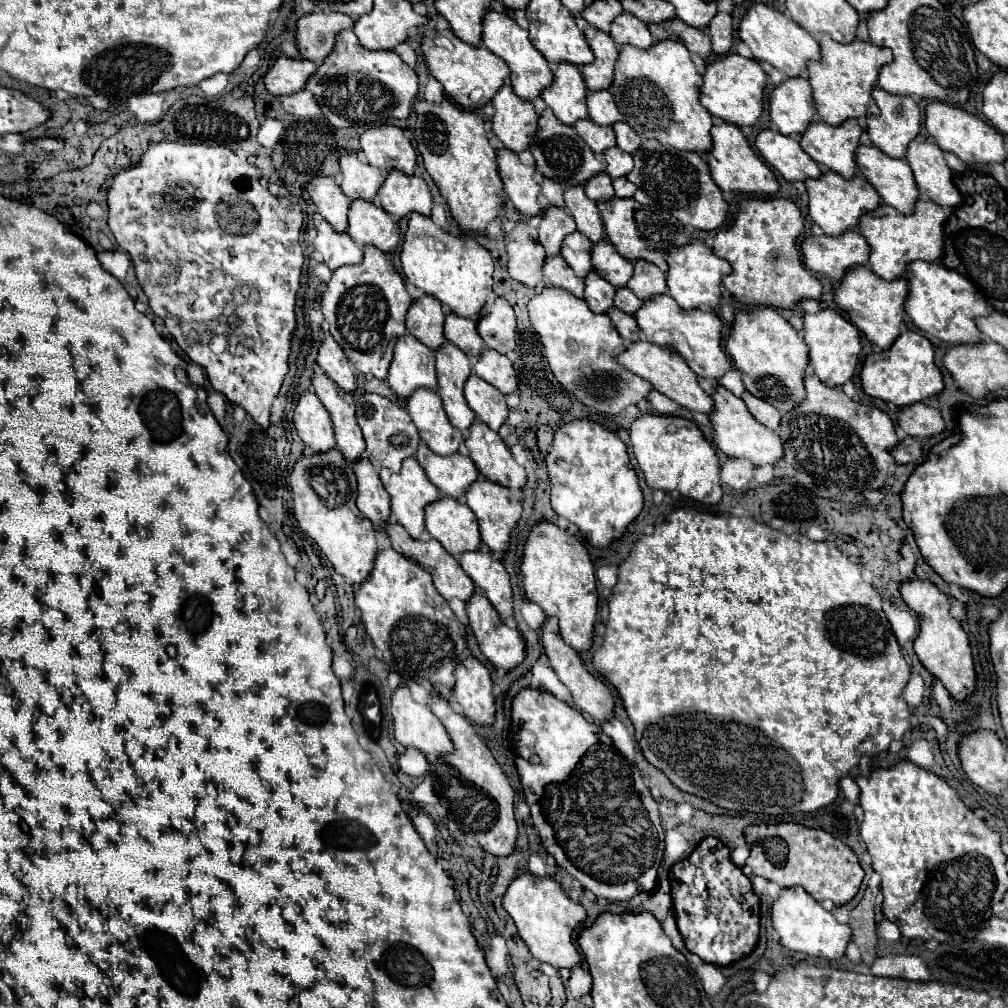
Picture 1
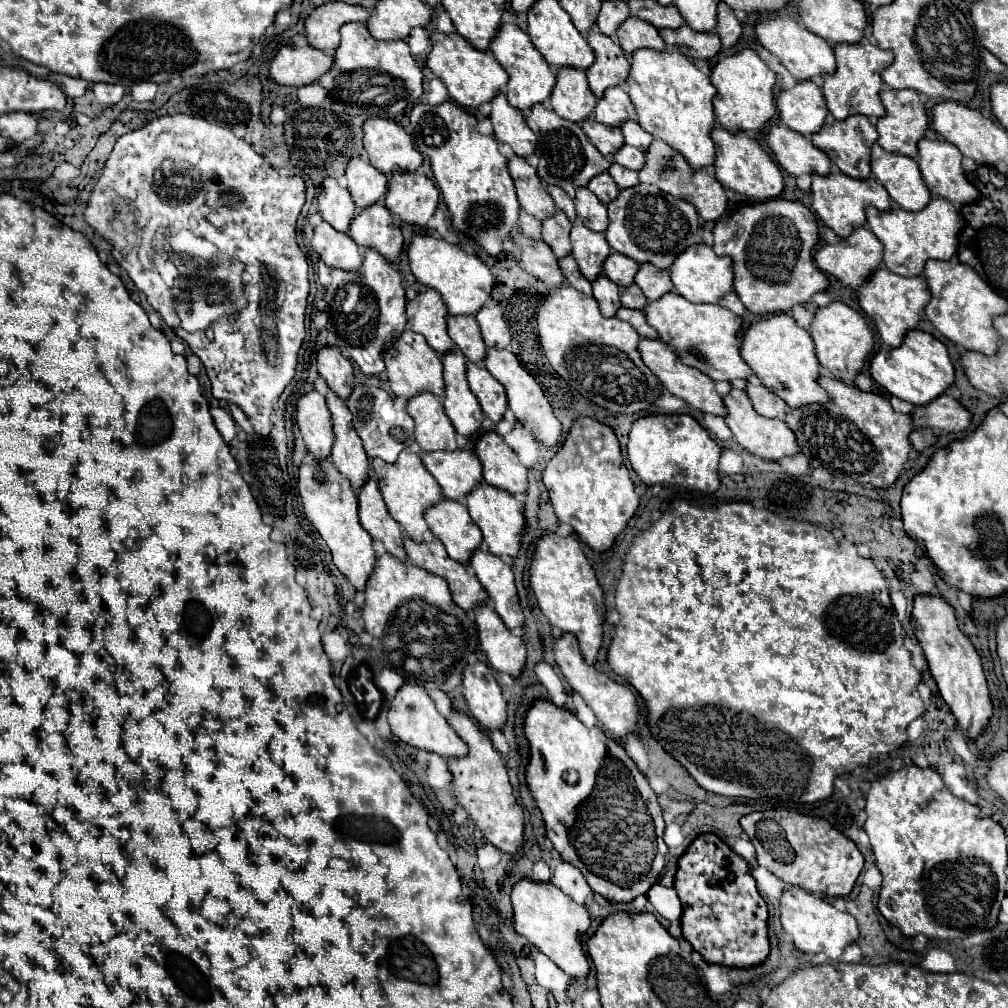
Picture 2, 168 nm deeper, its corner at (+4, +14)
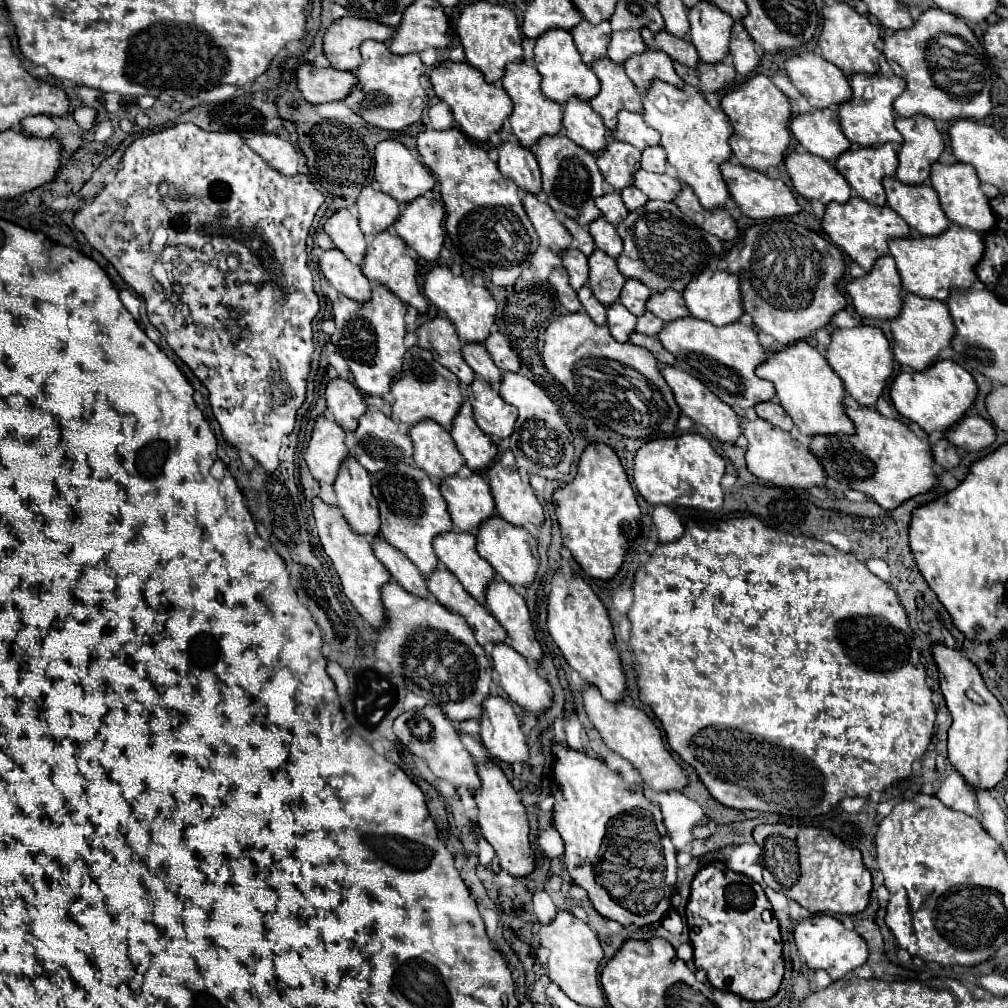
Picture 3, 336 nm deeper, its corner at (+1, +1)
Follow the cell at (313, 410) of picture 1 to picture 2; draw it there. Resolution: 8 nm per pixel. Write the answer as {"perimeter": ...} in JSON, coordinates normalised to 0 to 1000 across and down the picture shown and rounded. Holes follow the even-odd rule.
{"perimeter":[[[310,387],[296,397],[294,405],[296,405],[294,419],[306,448],[313,456],[325,454],[331,438],[331,427],[329,427],[329,413],[323,403],[323,395],[313,387]]]}

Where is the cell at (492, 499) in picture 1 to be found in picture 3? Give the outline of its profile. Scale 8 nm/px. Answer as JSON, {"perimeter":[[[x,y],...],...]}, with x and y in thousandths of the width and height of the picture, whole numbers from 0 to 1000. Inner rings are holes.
{"perimeter":[[[489,511],[489,513],[481,515],[473,525],[473,547],[479,555],[483,555],[487,559],[487,563],[499,576],[503,576],[507,580],[511,580],[511,578],[525,580],[525,578],[529,578],[533,561],[535,561],[533,553],[527,547],[525,535],[527,535],[527,529],[521,523],[509,521],[505,517],[499,517],[499,513]]]}

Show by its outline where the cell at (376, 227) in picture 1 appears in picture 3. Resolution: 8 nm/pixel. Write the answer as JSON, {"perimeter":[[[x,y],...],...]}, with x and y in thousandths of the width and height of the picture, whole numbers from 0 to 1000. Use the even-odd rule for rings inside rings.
{"perimeter":[[[386,229],[374,231],[374,233],[366,239],[366,243],[364,243],[364,251],[362,251],[358,269],[362,271],[362,275],[364,275],[368,281],[378,281],[378,283],[386,285],[398,299],[402,299],[404,303],[410,303],[416,311],[422,311],[422,309],[424,309],[424,299],[422,299],[422,295],[416,291],[414,277],[412,277],[414,259],[410,257],[410,253],[406,251],[404,243],[402,243],[394,233],[388,233]]]}

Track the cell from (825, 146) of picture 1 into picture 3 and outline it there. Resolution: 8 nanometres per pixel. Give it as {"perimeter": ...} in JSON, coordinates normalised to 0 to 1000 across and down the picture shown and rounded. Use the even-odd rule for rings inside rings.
{"perimeter":[[[876,142],[870,146],[852,146],[834,152],[828,168],[838,176],[844,188],[862,201],[878,203],[878,189],[874,178],[888,174],[890,150],[888,144]]]}

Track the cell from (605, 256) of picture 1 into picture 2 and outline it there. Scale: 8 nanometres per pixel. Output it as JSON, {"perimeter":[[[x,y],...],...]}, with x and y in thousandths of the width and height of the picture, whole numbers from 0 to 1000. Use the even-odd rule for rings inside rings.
{"perimeter":[[[607,250],[599,260],[599,272],[607,280],[611,280],[615,286],[629,282],[629,274],[631,274],[633,266],[635,266],[635,262],[631,262],[629,258],[623,258],[623,254],[615,254],[611,250]]]}

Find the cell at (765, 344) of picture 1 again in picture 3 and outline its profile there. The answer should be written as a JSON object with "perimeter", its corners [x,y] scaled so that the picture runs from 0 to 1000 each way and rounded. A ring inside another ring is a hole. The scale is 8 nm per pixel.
{"perimeter":[[[789,338],[779,346],[765,350],[749,366],[749,372],[769,382],[775,404],[785,412],[787,420],[795,426],[797,432],[805,434],[811,430],[846,430],[846,420],[838,414],[836,408],[836,378],[826,370],[818,354],[801,338]]]}

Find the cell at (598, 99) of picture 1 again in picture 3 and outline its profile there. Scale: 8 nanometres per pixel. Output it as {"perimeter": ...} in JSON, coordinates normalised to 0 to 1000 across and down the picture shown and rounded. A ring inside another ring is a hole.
{"perimeter":[[[614,110],[612,126],[604,130],[604,136],[620,140],[632,148],[654,144],[654,132],[650,132],[650,128],[640,124],[636,112],[626,112],[626,110]]]}

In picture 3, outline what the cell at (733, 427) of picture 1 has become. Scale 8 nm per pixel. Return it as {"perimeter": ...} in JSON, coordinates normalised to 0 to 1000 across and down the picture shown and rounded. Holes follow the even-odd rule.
{"perimeter":[[[737,414],[737,432],[743,438],[743,443],[739,447],[739,457],[741,465],[755,477],[767,479],[767,481],[777,481],[777,483],[793,483],[793,485],[803,485],[803,483],[814,483],[818,479],[818,467],[813,463],[813,457],[803,449],[803,443],[797,438],[787,436],[781,428],[769,426],[765,420],[757,418],[751,414],[749,418]]]}

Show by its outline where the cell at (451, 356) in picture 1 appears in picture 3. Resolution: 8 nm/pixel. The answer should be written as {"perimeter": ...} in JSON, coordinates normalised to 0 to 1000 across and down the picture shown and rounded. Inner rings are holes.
{"perimeter":[[[463,394],[459,396],[455,410],[449,416],[447,434],[455,449],[461,453],[461,459],[467,467],[483,465],[487,457],[493,453],[493,443],[489,443],[487,436],[473,424],[469,416],[469,406]]]}

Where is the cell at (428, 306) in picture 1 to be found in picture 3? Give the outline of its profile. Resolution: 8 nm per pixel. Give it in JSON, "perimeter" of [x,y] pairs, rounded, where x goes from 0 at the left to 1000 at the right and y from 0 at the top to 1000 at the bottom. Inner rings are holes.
{"perimeter":[[[432,314],[420,322],[414,324],[414,338],[416,344],[428,348],[434,360],[443,364],[457,380],[465,382],[471,374],[469,366],[459,358],[457,344],[459,340],[455,338],[451,324],[445,316],[441,314]]]}

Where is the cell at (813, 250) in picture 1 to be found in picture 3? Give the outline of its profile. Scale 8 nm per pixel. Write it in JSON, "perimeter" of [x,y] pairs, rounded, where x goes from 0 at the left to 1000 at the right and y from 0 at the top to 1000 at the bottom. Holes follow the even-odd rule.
{"perimeter":[[[884,253],[872,255],[866,267],[856,275],[840,279],[838,289],[846,297],[850,311],[856,314],[884,316],[894,307],[894,275]]]}

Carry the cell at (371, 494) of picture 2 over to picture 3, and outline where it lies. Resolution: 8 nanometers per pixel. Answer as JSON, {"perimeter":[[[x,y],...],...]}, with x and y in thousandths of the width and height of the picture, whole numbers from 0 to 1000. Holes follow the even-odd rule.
{"perimeter":[[[370,533],[368,537],[370,541],[370,549],[372,553],[384,563],[384,566],[388,568],[388,572],[406,588],[416,590],[416,592],[424,592],[426,586],[422,582],[422,574],[416,568],[416,564],[412,564],[412,561],[408,561],[408,557],[390,541],[386,541],[384,537],[380,537],[380,533]]]}

